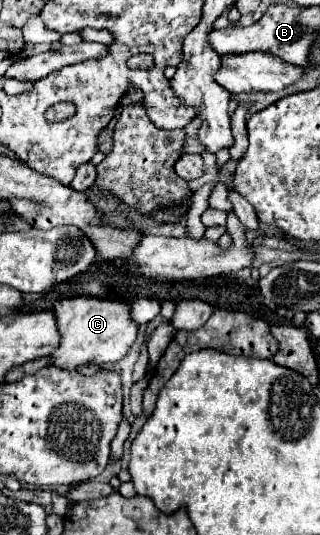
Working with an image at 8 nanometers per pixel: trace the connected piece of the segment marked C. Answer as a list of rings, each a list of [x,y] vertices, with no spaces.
[[[89,296],[65,298],[53,308],[61,342],[51,354],[49,366],[75,372],[83,364],[109,364],[121,360],[137,336],[137,324],[129,316],[129,304]]]

